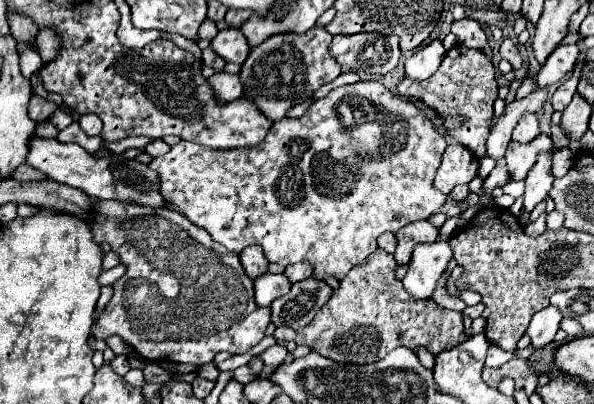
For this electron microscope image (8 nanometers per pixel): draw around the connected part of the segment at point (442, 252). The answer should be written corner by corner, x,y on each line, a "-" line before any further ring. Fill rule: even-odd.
448,241
416,245
408,263
408,273
402,279
404,289
414,299
428,299
434,291
436,281
446,271
450,259
452,247
448,245

